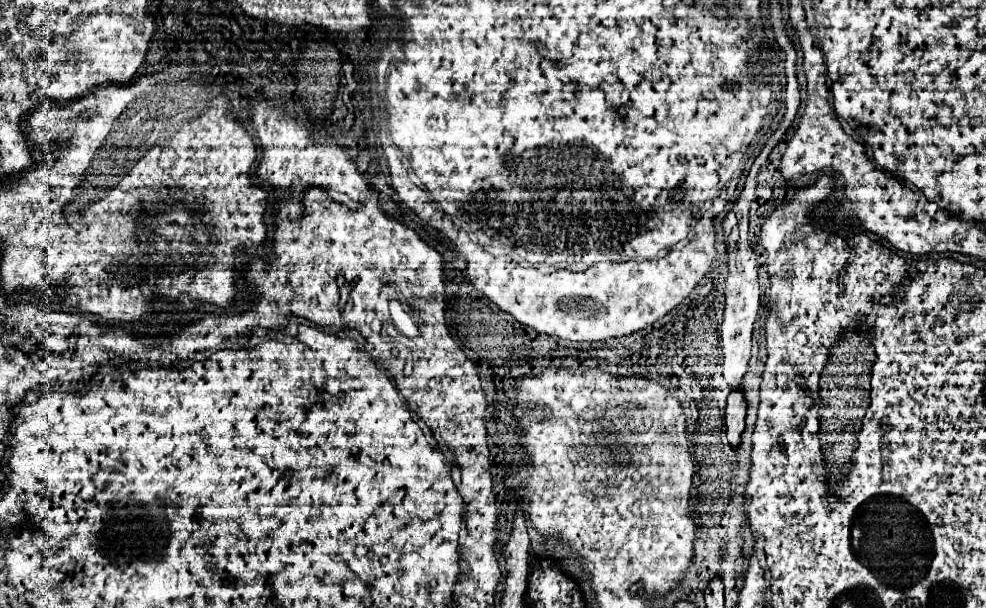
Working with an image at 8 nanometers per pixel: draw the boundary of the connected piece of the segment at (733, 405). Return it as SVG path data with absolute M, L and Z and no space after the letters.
M732 391L728 395L726 405L726 433L728 443L736 449L740 445L740 435L744 431L744 417L746 417L746 401L742 391Z

